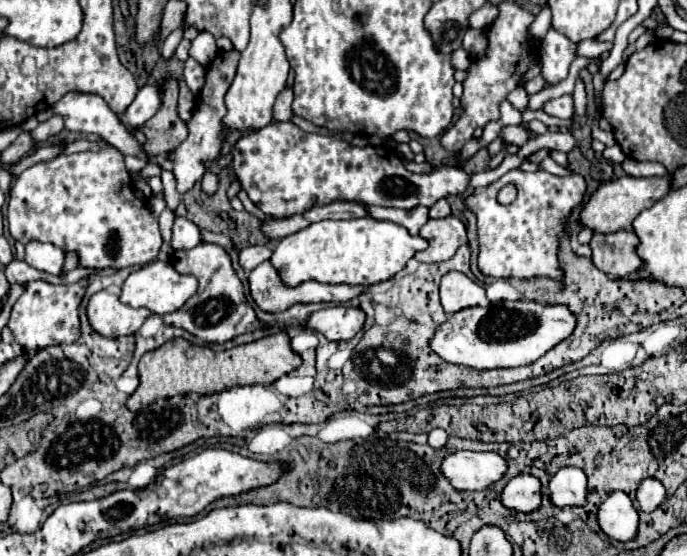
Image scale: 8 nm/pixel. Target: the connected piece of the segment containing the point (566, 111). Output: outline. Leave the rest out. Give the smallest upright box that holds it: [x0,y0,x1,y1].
[543,95,573,119]

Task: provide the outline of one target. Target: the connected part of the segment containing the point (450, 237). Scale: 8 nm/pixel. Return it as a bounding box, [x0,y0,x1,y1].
[415,215,465,263]

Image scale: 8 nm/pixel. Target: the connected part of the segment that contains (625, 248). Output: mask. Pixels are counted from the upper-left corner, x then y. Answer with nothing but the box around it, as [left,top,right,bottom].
[589,231,643,279]

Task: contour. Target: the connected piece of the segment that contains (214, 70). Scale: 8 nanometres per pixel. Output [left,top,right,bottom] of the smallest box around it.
[173,49,239,193]

